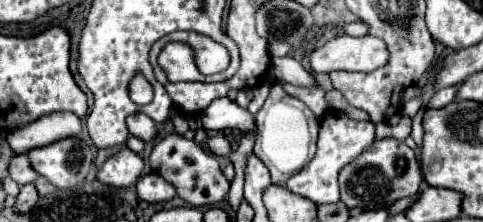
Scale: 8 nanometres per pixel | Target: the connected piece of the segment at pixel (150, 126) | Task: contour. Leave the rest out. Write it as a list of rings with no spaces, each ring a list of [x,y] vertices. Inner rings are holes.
[[[132,113],[132,115],[128,115],[126,125],[128,125],[130,135],[134,135],[134,137],[138,137],[142,141],[152,141],[152,137],[156,135],[154,121],[148,115],[144,115],[144,113]]]

